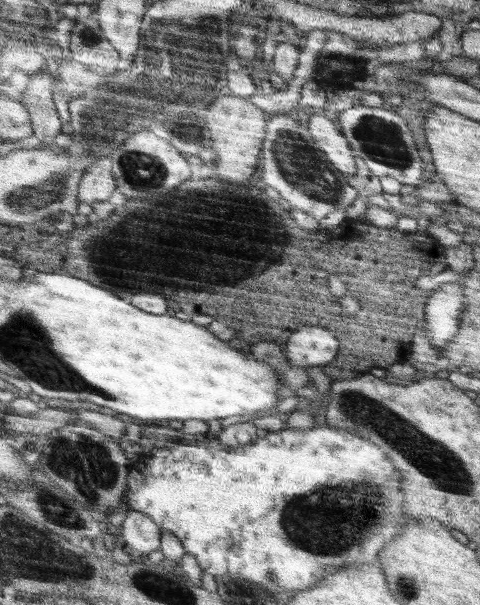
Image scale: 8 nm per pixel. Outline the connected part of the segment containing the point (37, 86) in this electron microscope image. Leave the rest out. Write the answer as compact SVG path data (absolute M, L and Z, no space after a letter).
M45 67L44 71L37 73L36 75L32 75L25 90L24 90L24 99L22 99L22 103L24 107L28 110L30 121L32 124L33 135L35 135L38 139L40 139L48 148L52 143L52 139L60 133L60 119L58 119L58 115L56 115L54 103L53 103L53 81L54 77L48 72L48 68Z

